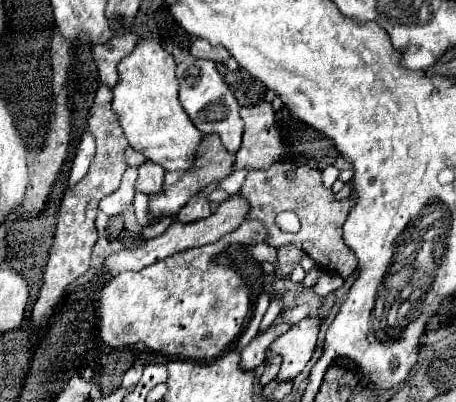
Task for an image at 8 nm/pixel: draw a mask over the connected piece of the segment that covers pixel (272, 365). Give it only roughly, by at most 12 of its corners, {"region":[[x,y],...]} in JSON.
{"region":[[280,357],[268,359],[260,385],[270,383],[280,369]]}

